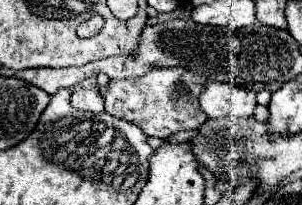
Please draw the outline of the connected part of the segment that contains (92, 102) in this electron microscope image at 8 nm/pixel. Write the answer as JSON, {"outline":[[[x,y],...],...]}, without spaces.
{"outline":[[[77,88],[71,96],[71,106],[83,112],[103,112],[103,98],[95,88]]]}

